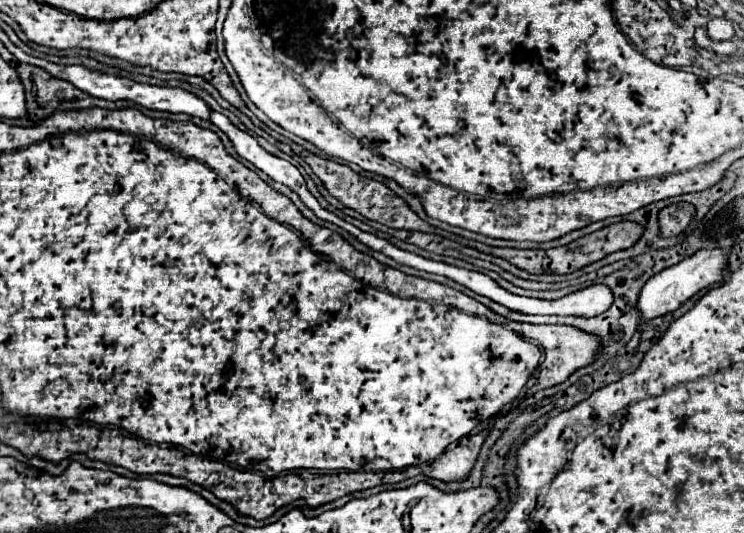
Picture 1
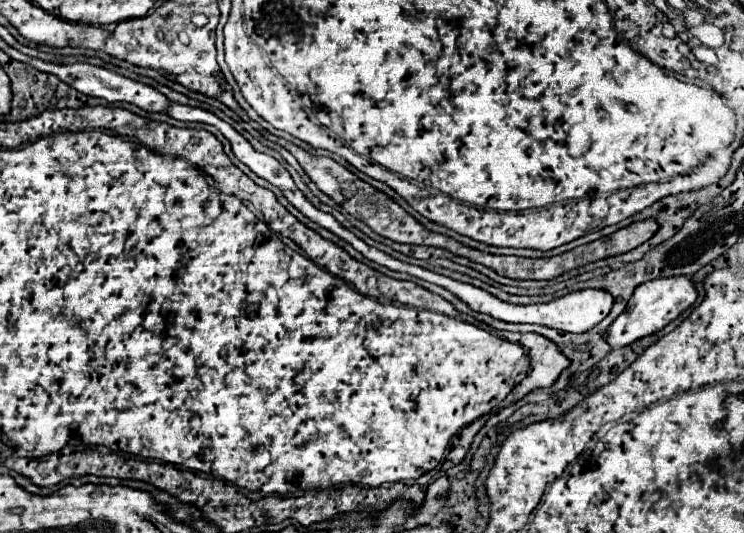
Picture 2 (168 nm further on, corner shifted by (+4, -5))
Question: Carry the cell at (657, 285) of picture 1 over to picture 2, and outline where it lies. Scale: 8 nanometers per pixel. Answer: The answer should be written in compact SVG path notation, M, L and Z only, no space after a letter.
M687 275L659 277L659 279L653 279L653 281L639 285L627 303L625 313L621 313L607 329L609 345L611 347L625 347L645 335L651 335L651 333L663 329L677 315L681 315L687 307L691 307L695 303L695 299L697 299L697 289L695 289L695 283L691 281L691 277L687 277Z

